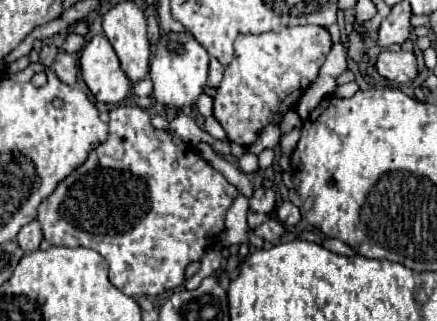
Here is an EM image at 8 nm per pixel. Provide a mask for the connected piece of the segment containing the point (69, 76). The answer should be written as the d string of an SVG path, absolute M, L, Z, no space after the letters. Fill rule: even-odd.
M64 50L58 52L54 64L52 64L52 70L56 72L56 76L68 84L68 86L74 86L76 84L76 74L78 74L78 66L76 66L76 58L72 54L66 54Z

